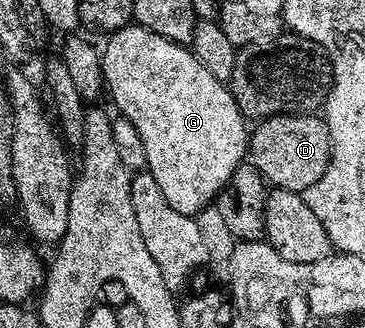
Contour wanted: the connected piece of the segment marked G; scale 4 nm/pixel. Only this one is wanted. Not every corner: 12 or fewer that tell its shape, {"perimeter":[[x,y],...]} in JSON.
{"perimeter":[[137,23],[104,89],[178,213],[248,153],[247,118],[187,46]]}

